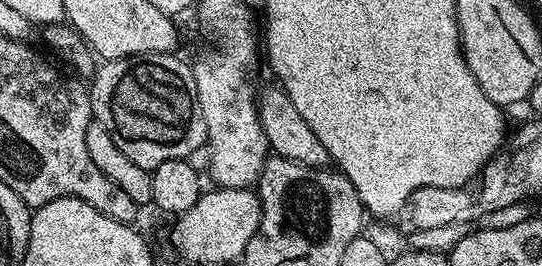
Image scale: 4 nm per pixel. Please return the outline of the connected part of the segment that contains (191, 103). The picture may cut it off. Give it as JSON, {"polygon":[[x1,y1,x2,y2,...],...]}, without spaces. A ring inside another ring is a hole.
{"polygon":[[144,53,142,57,120,57,98,64,88,91,93,120,103,123,103,127,111,131,111,139,115,139,119,151,123,151,123,155,138,167,151,171,159,167,159,163,167,163,171,159,192,158,192,153,206,144,203,111,199,107,190,62,180,61,173,53]]}

